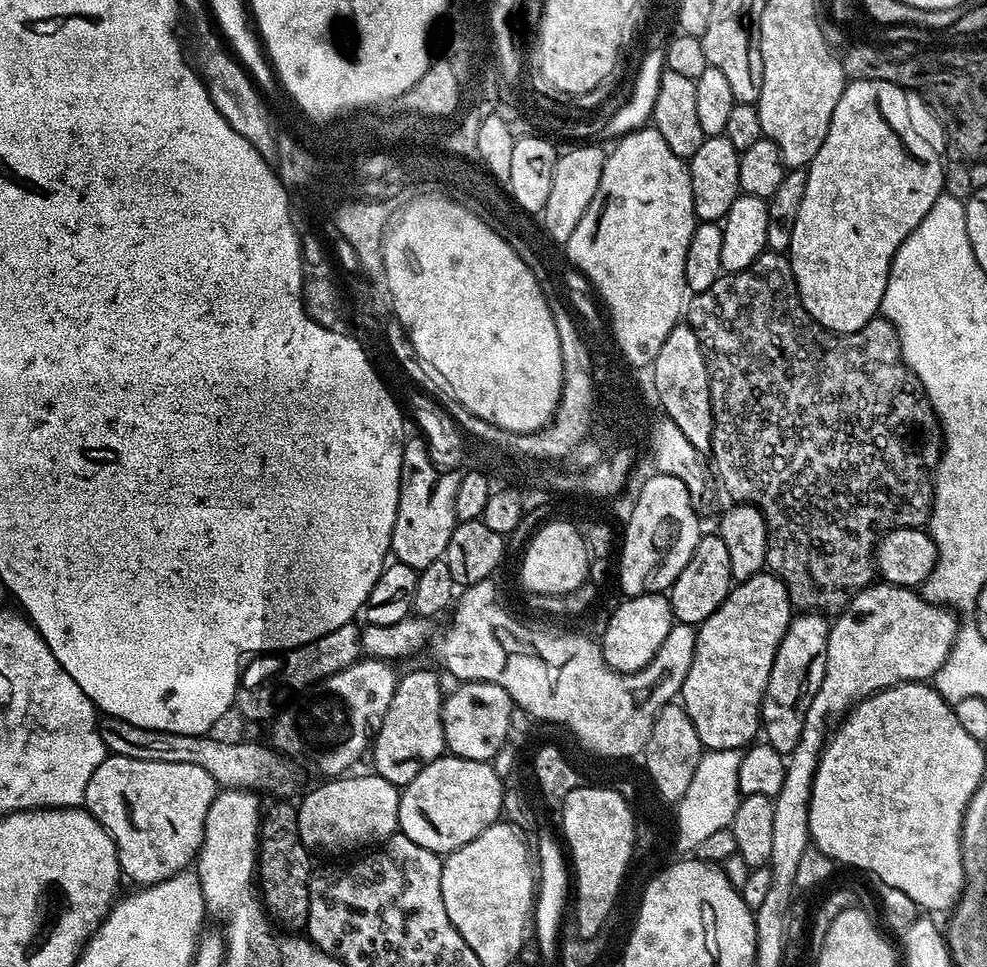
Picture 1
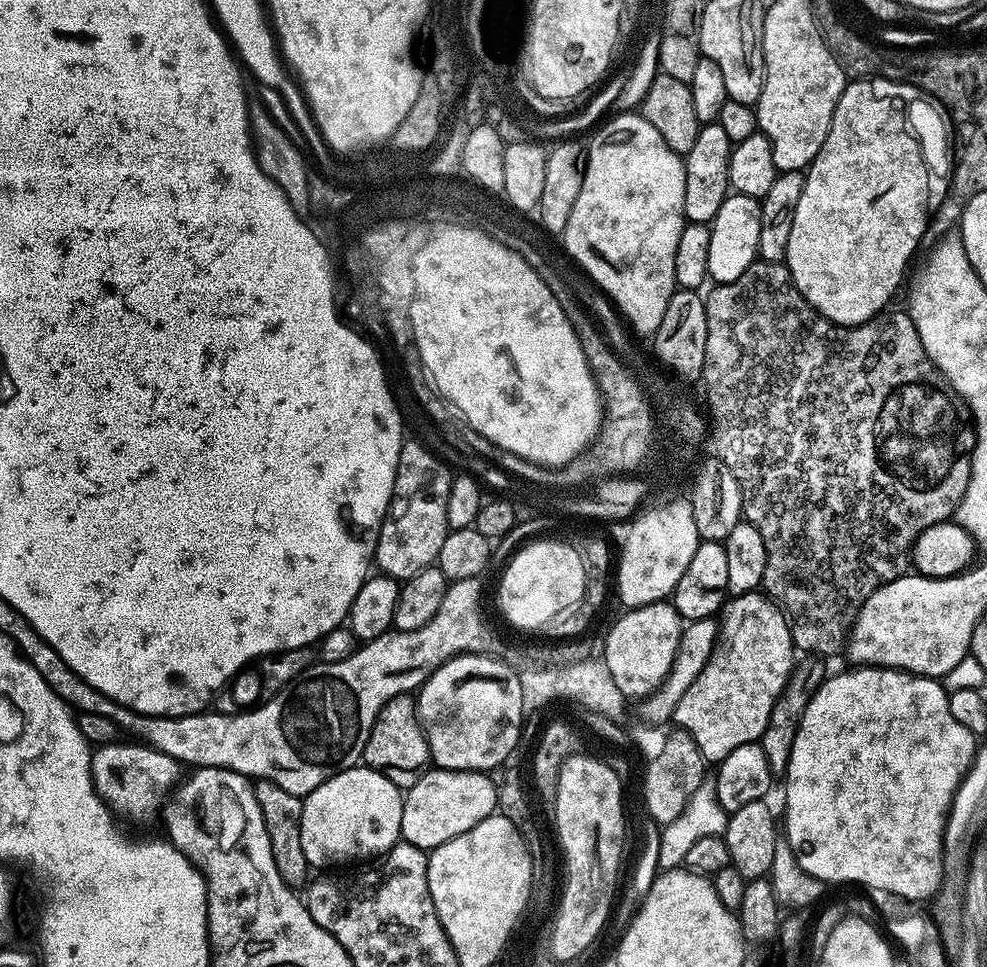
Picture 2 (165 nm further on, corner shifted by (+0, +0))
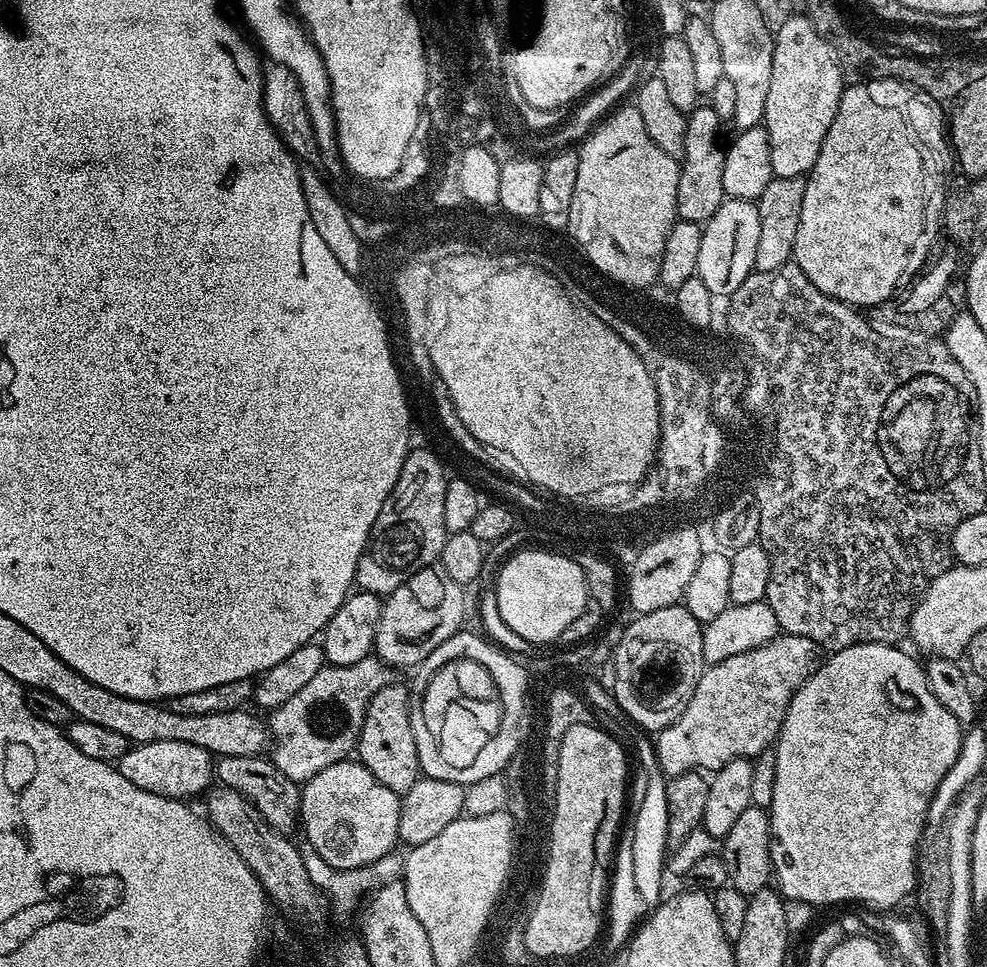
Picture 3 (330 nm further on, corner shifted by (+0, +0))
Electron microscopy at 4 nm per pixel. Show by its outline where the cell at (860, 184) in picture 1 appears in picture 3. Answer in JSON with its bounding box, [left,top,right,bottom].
[792,82,938,310]

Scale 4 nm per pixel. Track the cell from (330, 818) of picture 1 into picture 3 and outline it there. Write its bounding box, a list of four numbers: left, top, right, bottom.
[300,758,401,869]

